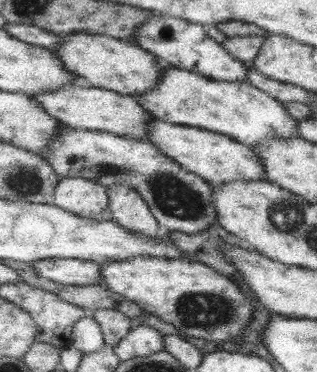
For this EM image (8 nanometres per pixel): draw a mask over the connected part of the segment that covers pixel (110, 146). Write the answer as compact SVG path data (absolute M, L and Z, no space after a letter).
M62 127L52 140L49 151L43 157L57 170L62 179L64 177L86 178L108 187L113 184L132 186L132 189L136 189L142 198L145 198L158 222L170 231L198 234L210 228L211 225L217 224L217 210L213 203L216 190L213 184L199 174L186 170L179 162L176 162L176 159L166 156L149 140L128 139L106 131L70 127Z

